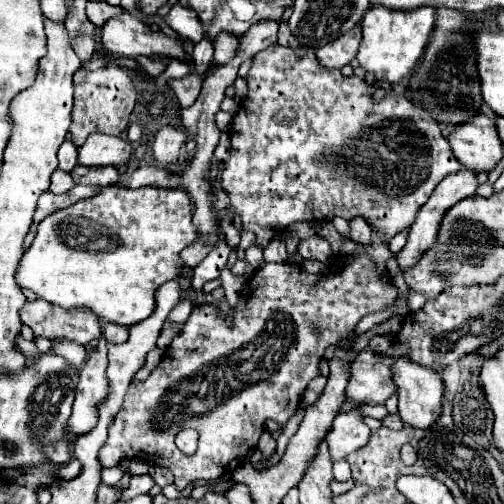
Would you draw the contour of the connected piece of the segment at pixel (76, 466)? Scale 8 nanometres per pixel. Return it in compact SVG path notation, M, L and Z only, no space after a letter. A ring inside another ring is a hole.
M70 461L70 463L64 463L64 465L58 465L58 473L64 475L64 479L74 479L76 475L80 475L80 463Z

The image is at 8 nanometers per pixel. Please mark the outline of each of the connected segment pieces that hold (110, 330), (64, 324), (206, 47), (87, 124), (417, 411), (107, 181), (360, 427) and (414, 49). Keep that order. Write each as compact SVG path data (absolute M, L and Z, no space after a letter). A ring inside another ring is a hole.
M106 323L106 327L104 327L104 339L108 343L124 343L128 339L128 327Z
M44 299L24 303L20 309L20 321L28 325L34 335L46 339L74 339L86 345L102 335L102 325L92 311L64 311Z
M204 37L200 43L194 45L194 51L192 51L192 61L194 61L194 71L204 77L206 69L208 69L208 61L212 59L214 55L214 45L208 41L208 37Z
M102 67L96 71L78 69L74 75L74 107L72 107L72 125L70 125L72 143L80 147L94 131L114 137L126 133L136 99L138 99L138 89L126 69L122 67Z
M396 359L392 371L398 385L398 415L406 425L418 429L430 429L432 423L436 423L436 419L440 419L442 415L442 395L444 395L442 373L412 363L410 359Z
M78 165L72 171L72 177L80 185L108 187L108 185L114 185L120 175L118 175L116 167L112 167L112 165L108 165L108 167L84 167L84 165Z
M350 409L346 413L340 413L334 419L334 429L326 435L332 459L340 461L348 453L364 447L368 443L370 433L372 431L364 423L364 415L358 409Z
M370 7L362 17L362 41L358 61L364 71L376 73L376 79L400 81L422 57L430 33L434 29L434 9L418 7L418 11L392 11L388 7Z

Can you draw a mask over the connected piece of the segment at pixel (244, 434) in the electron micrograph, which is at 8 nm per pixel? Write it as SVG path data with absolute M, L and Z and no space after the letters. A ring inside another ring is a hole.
M372 231L372 245L364 249L366 253L354 255L352 263L342 267L342 273L330 271L324 275L312 275L302 265L266 263L248 279L238 305L234 307L232 327L226 325L226 313L230 311L226 299L220 301L220 311L212 305L192 311L182 335L172 341L150 377L142 383L130 383L124 403L108 427L108 439L100 449L100 465L114 467L124 457L146 459L150 465L170 469L174 473L174 485L178 491L182 491L194 479L218 479L232 473L242 463L242 459L246 459L250 449L258 445L266 421L274 419L280 427L284 427L292 413L296 413L306 385L320 373L318 365L326 347L352 333L364 315L378 313L396 299L398 289L380 277L386 273L386 261L396 255L390 253L388 245L382 243L376 231ZM314 325L322 329L320 335L312 331ZM184 427L194 427L200 435L194 455L184 455L174 443L176 433Z

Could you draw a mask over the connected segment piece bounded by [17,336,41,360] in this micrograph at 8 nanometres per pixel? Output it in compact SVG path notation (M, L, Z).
M20 336L17 338L17 345L21 348L26 360L31 357L38 357L38 355L41 355L41 352L38 350L33 341L27 341Z

